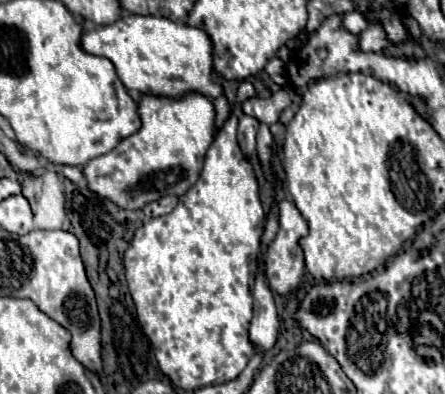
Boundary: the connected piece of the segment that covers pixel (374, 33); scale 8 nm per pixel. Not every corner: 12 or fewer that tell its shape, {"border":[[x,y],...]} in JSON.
{"border":[[373,26],[359,34],[363,52],[381,52],[389,48],[385,28]]}

